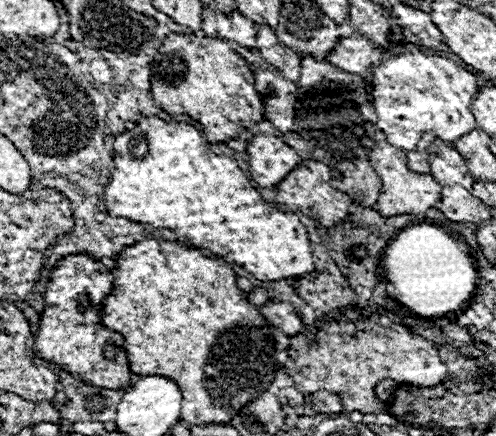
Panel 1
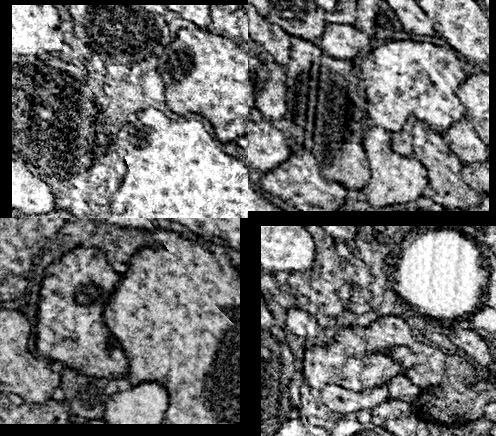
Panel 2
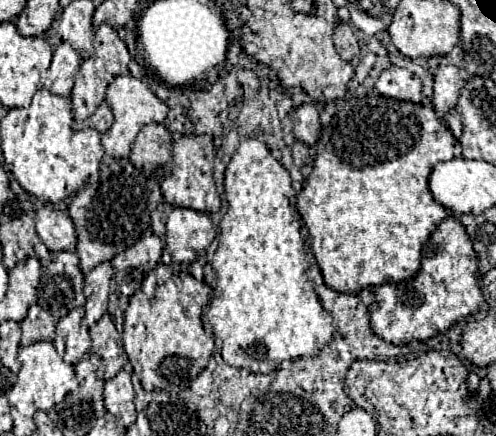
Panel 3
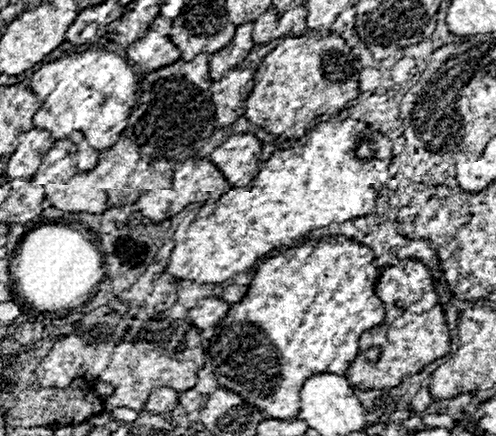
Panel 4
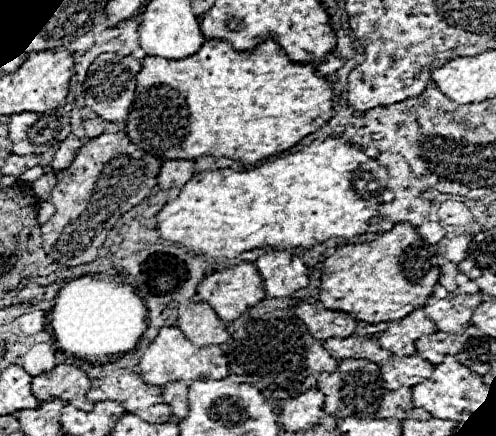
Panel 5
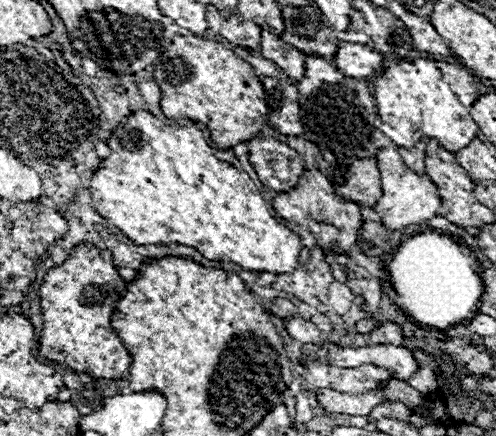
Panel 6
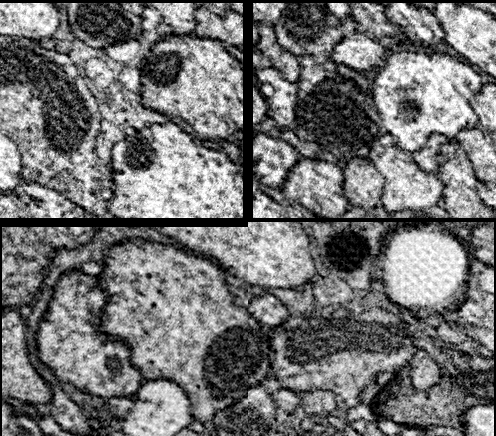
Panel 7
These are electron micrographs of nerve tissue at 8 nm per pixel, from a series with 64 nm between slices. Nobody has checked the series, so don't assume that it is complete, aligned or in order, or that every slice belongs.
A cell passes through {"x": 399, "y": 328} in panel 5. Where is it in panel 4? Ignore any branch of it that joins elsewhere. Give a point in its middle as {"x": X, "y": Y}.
{"x": 291, "y": 24}

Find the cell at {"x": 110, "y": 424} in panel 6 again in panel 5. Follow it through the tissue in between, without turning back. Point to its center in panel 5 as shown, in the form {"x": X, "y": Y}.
{"x": 170, "y": 30}

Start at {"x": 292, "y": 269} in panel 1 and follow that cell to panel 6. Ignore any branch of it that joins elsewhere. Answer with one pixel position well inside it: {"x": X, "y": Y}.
{"x": 162, "y": 185}

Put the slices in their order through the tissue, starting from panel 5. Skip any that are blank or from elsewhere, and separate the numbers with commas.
5, 7, 4, 1, 3, 2, 6

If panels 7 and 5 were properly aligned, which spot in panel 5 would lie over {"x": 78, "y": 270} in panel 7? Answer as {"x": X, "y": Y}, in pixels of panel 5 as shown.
{"x": 331, "y": 62}

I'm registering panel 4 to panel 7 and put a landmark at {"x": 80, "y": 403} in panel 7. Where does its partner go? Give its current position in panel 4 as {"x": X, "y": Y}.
{"x": 405, "y": 395}

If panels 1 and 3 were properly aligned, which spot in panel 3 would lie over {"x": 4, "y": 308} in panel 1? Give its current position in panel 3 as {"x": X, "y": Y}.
{"x": 466, "y": 359}

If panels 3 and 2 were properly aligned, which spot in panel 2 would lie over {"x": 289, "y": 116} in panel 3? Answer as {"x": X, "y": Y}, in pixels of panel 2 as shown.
{"x": 312, "y": 309}

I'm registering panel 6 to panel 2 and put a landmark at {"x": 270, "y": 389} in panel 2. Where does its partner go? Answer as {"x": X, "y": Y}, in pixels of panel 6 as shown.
{"x": 252, "y": 372}

